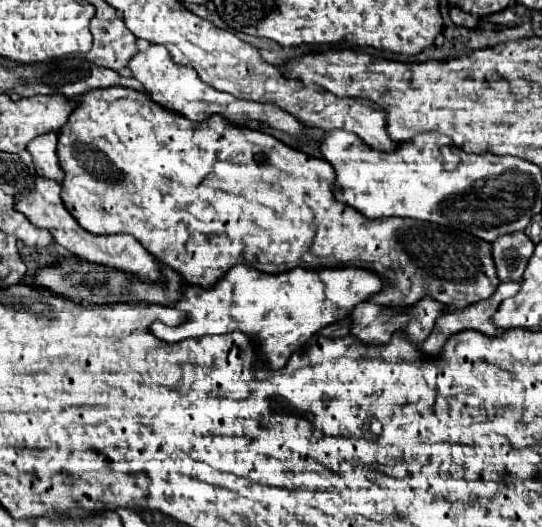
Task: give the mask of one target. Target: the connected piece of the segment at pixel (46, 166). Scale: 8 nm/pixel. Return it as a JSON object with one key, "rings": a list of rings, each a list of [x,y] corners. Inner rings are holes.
{"rings":[[[46,133],[46,135],[40,135],[38,139],[30,141],[26,145],[26,149],[32,155],[32,163],[38,171],[38,175],[60,183],[64,179],[64,173],[60,169],[58,157],[56,157],[56,141],[58,141],[56,133]]]}

